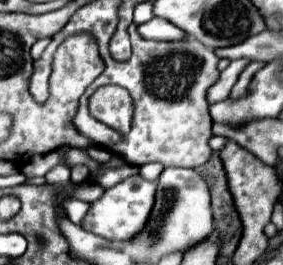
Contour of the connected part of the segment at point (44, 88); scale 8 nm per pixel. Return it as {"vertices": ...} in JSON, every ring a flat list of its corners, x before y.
{"vertices":[[33,65,33,77,31,77,29,91,37,99,37,102,41,101,40,93,49,93,47,79,49,79,49,67,47,65]]}

